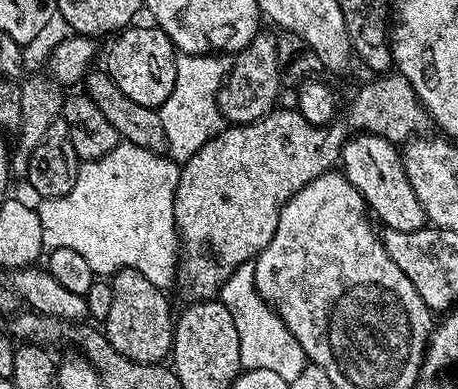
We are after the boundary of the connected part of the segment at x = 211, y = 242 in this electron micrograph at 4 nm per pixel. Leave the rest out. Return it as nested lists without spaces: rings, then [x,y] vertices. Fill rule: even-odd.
[[[381,74],[373,78],[370,84],[365,84],[358,90],[357,100],[351,101],[350,104],[346,106],[345,113],[342,111],[339,118],[334,119],[332,123],[326,124],[324,127],[312,125],[311,122],[303,118],[303,114],[294,110],[292,107],[289,107],[290,109],[281,107],[282,106],[274,107],[273,111],[268,112],[266,116],[250,124],[235,124],[222,127],[221,131],[207,141],[191,159],[184,161],[184,163],[180,165],[181,173],[179,174],[179,182],[177,183],[177,189],[173,191],[173,228],[175,232],[181,235],[181,284],[190,292],[190,297],[216,297],[219,289],[225,284],[225,279],[227,279],[238,266],[257,259],[257,256],[262,250],[269,245],[271,238],[275,238],[275,226],[279,226],[281,205],[294,196],[296,192],[301,190],[303,186],[311,183],[315,178],[319,178],[319,174],[323,174],[324,172],[338,167],[341,159],[341,148],[351,134],[382,136],[384,140],[390,140],[391,143],[401,146],[414,138],[420,137],[422,134],[428,133],[431,128],[431,117],[421,104],[421,99],[415,94],[411,82],[407,82],[407,78],[400,74]]]

